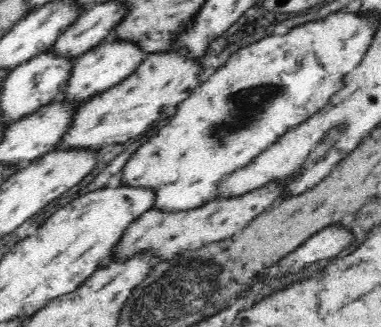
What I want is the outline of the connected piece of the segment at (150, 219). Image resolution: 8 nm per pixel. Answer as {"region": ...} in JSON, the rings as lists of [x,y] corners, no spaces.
{"region":[[[274,182],[274,184],[266,184],[258,190],[252,190],[246,196],[238,196],[238,198],[230,198],[230,200],[212,200],[208,204],[190,208],[186,212],[182,212],[182,210],[168,212],[152,208],[130,224],[120,242],[115,246],[111,258],[130,258],[132,254],[151,250],[160,261],[164,261],[174,258],[183,250],[198,250],[208,243],[224,240],[226,236],[232,236],[238,228],[248,226],[250,220],[254,220],[268,206],[272,206],[278,198],[282,198],[282,192],[284,192],[284,184]]]}

